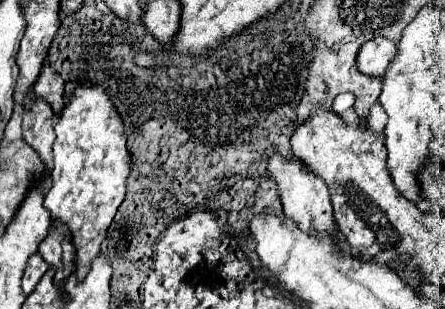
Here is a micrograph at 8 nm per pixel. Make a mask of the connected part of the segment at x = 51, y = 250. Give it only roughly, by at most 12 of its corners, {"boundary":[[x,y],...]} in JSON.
{"boundary":[[52,224],[38,246],[56,270],[56,284],[72,272],[74,246],[64,224]]}

